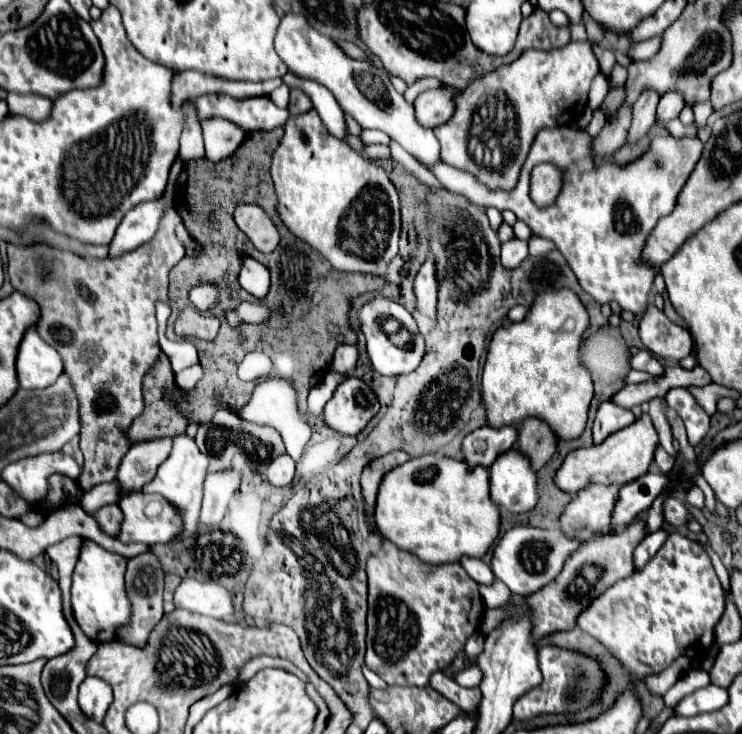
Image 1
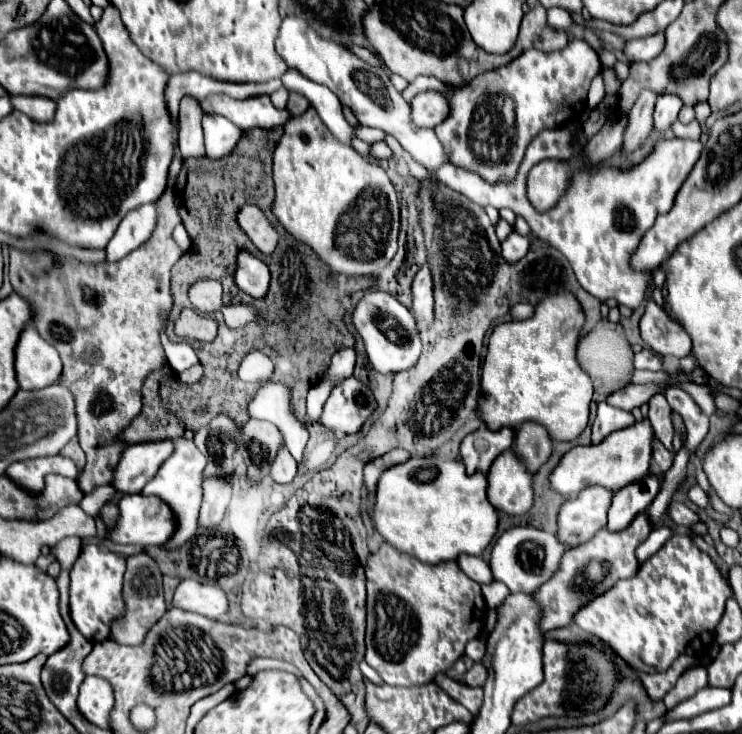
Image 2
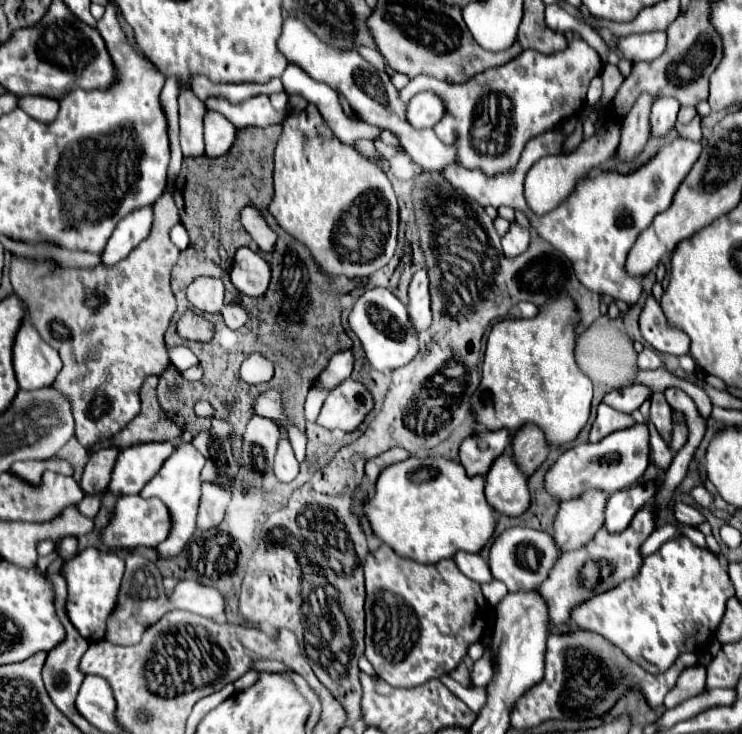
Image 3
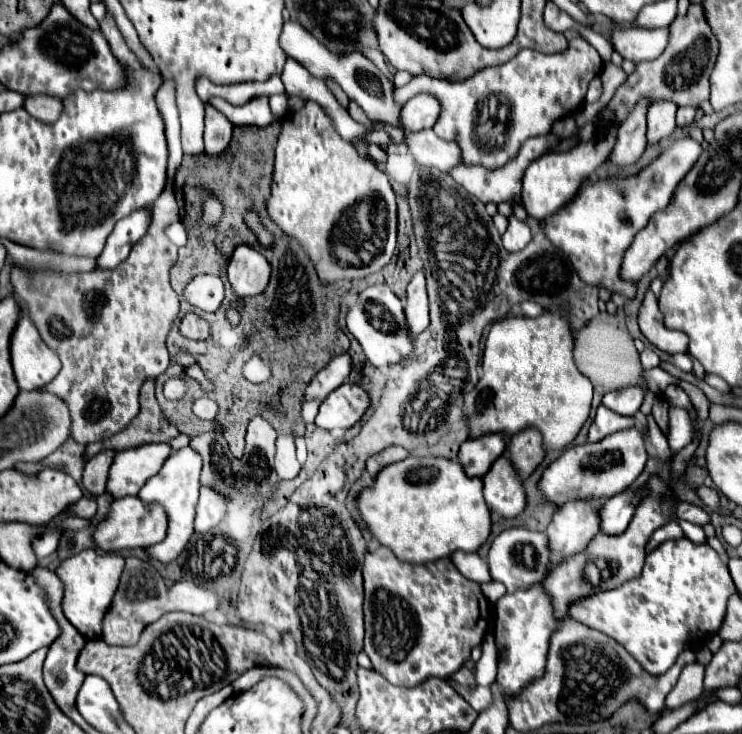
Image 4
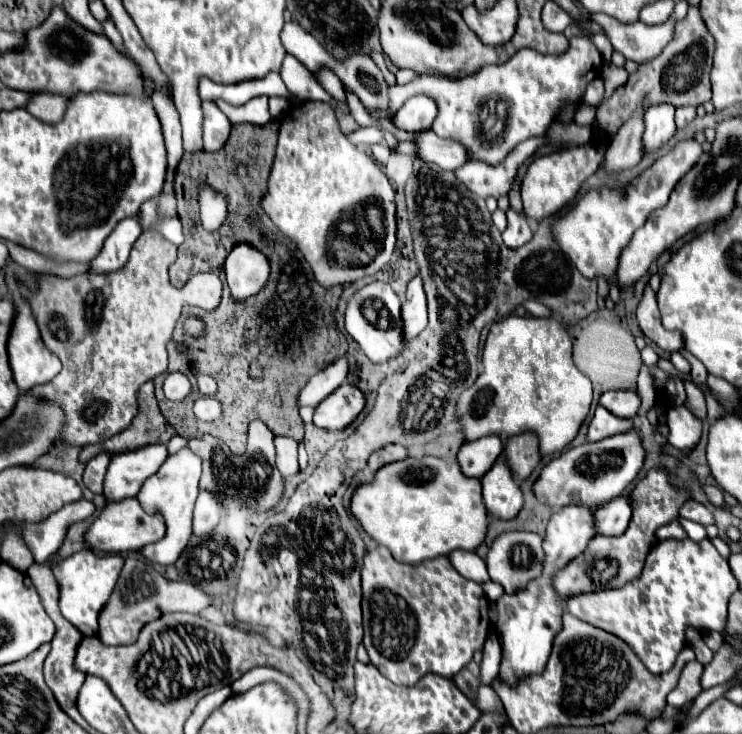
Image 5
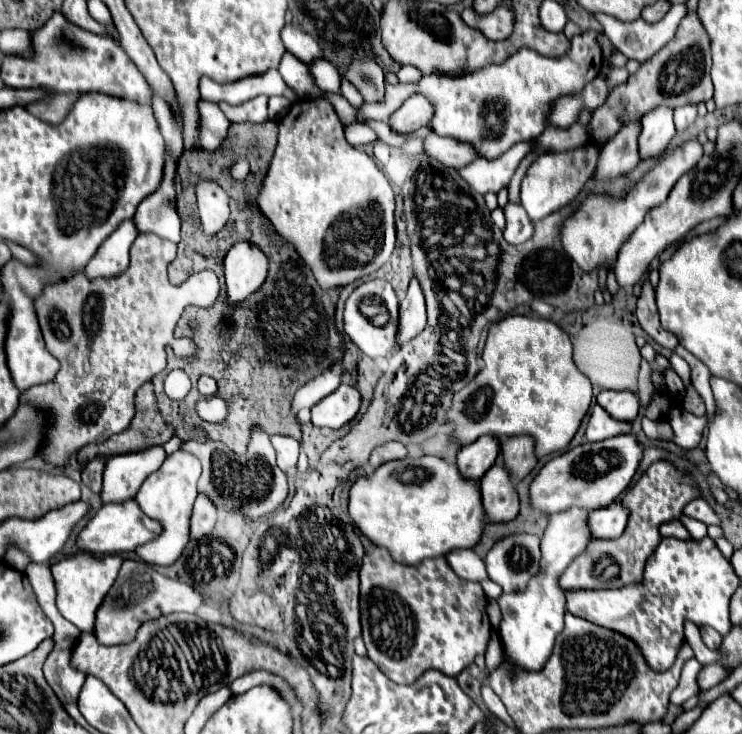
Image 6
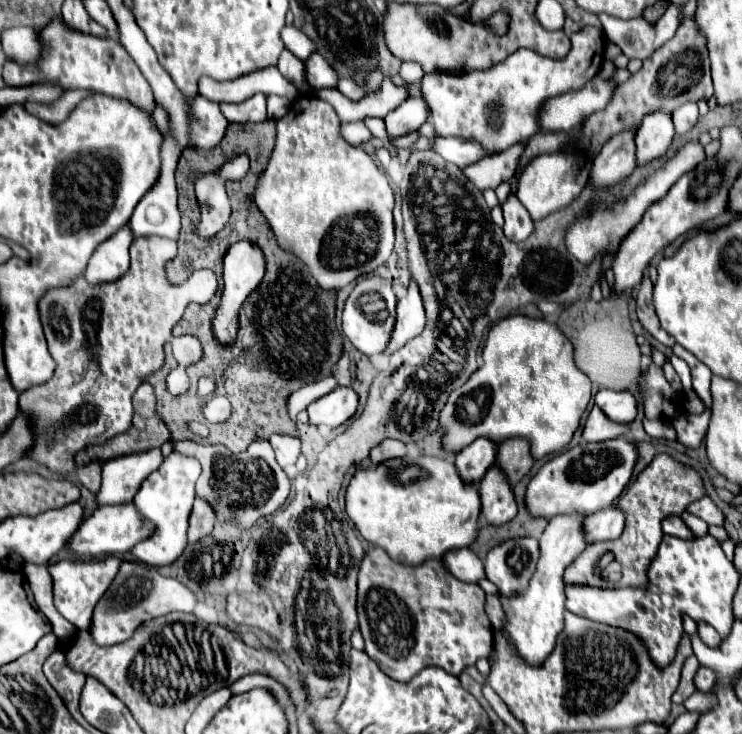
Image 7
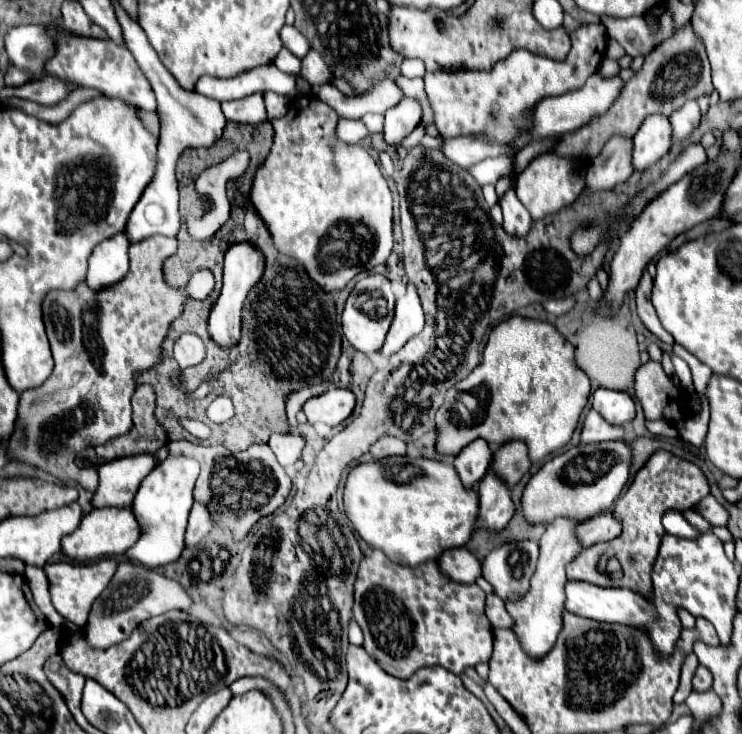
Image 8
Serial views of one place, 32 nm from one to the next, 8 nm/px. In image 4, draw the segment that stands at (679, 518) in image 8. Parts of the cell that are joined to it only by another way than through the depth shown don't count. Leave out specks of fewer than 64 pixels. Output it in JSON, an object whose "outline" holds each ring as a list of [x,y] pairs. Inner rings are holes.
{"outline":[[[668,522],[668,524],[664,524],[664,526],[660,526],[652,536],[650,536],[650,540],[648,540],[648,544],[646,544],[646,554],[650,554],[658,544],[662,544],[664,540],[676,540],[676,538],[682,538],[684,536],[684,532],[682,532],[682,528],[678,526],[678,522]]]}

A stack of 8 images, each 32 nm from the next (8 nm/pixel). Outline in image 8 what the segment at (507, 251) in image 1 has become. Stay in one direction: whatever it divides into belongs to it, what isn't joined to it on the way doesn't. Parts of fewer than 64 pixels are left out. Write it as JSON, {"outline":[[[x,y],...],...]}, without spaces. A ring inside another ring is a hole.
{"outline":[[[510,188],[504,198],[500,198],[500,206],[504,212],[504,230],[510,232],[510,236],[526,236],[532,226],[532,218],[528,210],[522,206],[522,202],[516,198],[514,188]]]}

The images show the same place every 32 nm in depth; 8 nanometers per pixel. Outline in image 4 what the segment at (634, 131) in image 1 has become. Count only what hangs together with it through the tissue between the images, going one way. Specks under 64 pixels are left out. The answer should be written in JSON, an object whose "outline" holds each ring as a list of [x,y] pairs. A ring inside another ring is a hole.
{"outline":[[[640,100],[636,108],[628,114],[628,120],[618,128],[618,142],[610,154],[612,164],[628,166],[634,164],[644,148],[646,148],[646,114],[648,114],[648,100]]]}

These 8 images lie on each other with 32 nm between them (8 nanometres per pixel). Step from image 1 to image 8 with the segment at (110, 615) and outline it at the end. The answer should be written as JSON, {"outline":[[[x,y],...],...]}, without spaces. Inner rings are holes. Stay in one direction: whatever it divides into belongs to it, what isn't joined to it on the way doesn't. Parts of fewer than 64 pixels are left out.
{"outline":[[[114,558],[102,559],[97,562],[71,562],[60,561],[46,566],[48,578],[50,578],[50,594],[52,594],[52,604],[54,608],[72,624],[82,628],[88,622],[88,612],[94,604],[94,600],[102,594],[102,590],[108,586],[112,580],[118,563]],[[100,570],[100,572],[98,572]],[[78,588],[78,590],[74,590]]]}

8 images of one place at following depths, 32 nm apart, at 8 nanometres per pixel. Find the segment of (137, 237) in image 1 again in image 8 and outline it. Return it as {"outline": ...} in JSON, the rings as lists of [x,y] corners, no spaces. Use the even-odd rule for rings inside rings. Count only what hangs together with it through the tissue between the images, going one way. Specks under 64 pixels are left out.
{"outline":[[[118,232],[110,240],[100,242],[88,260],[86,284],[100,290],[120,282],[128,272],[128,246],[126,232]]]}

